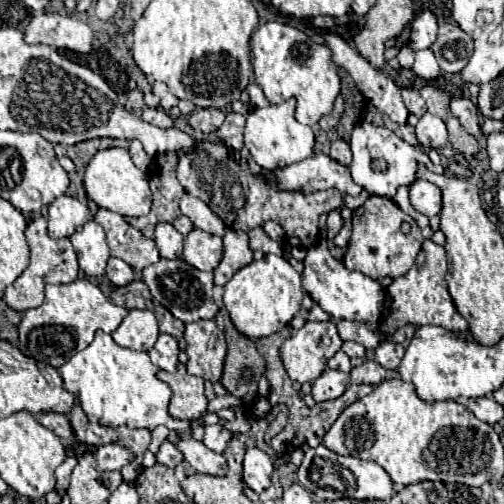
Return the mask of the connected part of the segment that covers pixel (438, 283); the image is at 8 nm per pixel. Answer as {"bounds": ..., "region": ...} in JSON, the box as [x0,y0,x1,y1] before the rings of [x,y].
{"bounds":[380,241,468,333],"region":[[[424,241],[422,255],[418,257],[418,265],[414,265],[406,275],[394,279],[392,285],[388,287],[388,295],[390,295],[392,303],[390,303],[390,313],[386,315],[380,329],[384,333],[394,333],[396,329],[400,329],[404,325],[416,325],[416,327],[440,325],[440,327],[444,327],[448,331],[456,331],[456,333],[466,331],[468,323],[456,311],[452,297],[448,293],[446,273],[448,273],[448,259],[446,259],[444,247],[436,245],[432,241]]]}

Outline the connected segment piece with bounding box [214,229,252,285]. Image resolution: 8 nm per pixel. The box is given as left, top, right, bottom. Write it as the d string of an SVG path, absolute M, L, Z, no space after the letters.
M228 229L224 235L224 257L214 269L214 283L226 285L232 275L252 261L252 251L248 247L248 235L244 231Z

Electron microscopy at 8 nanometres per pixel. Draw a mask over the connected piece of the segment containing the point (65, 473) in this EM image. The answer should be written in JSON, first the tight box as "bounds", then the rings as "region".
{"bounds":[56,455,76,493],"region":[[[68,455],[66,457],[66,461],[56,469],[56,491],[60,491],[60,493],[66,493],[66,489],[68,489],[68,485],[70,485],[70,473],[72,473],[72,469],[76,467],[76,457],[74,455]]]}

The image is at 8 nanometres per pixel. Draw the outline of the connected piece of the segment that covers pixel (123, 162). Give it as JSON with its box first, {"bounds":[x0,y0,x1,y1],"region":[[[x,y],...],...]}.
{"bounds":[84,149,152,217],"region":[[[104,149],[92,157],[84,173],[84,191],[100,209],[108,209],[122,217],[140,217],[150,211],[152,191],[148,187],[148,177],[140,171],[126,149]]]}

